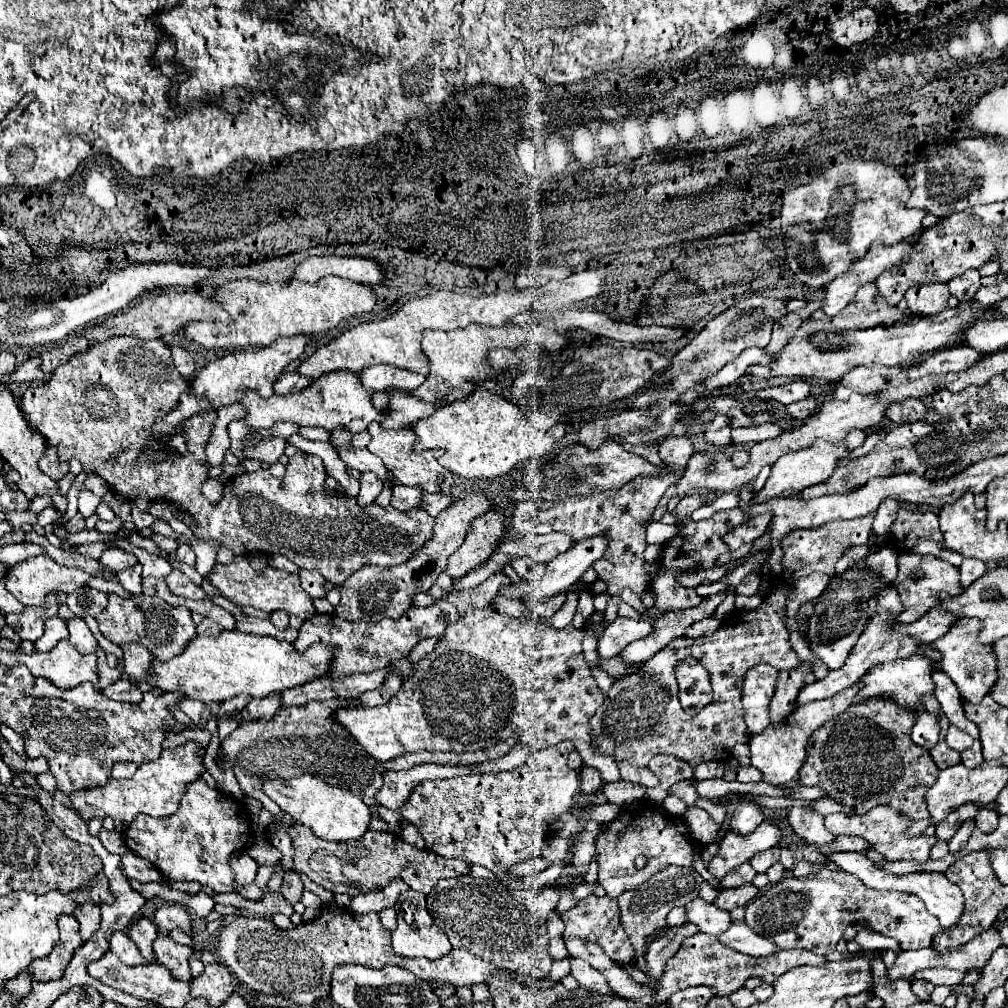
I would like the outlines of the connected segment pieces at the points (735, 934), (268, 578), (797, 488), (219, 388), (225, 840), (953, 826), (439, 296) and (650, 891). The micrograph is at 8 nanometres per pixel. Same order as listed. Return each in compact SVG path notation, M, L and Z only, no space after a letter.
M733 921L733 925L719 935L719 939L723 945L751 957L765 957L777 951L777 945L771 939L757 935L745 921Z
M237 557L229 565L219 565L217 563L213 573L209 575L209 579L223 593L225 599L229 599L231 603L241 605L241 607L261 609L265 613L271 613L271 611L277 611L277 609L285 609L291 615L299 615L301 619L311 619L313 613L315 613L311 597L305 595L305 591L301 589L299 575L291 575L291 573L285 573L285 571L279 571L279 569L273 569L273 567L269 567L265 571L265 575L261 575L249 565L247 557Z
M849 431L849 435L845 435L845 439L841 439L841 443L825 443L819 439L819 443L813 443L813 447L807 447L805 451L795 451L795 453L783 455L773 465L773 473L767 479L765 487L759 491L757 501L767 501L769 497L797 497L797 495L801 495L803 489L827 481L833 475L833 469L839 465L839 461L845 459L855 447L863 445L863 441L865 441L865 431Z
M307 335L279 337L279 339L275 339L275 343L263 347L263 349L235 351L235 353L229 353L229 355L209 363L205 369L201 369L201 373L191 383L193 393L183 393L177 409L173 409L167 417L155 421L153 433L157 435L157 433L161 433L165 429L173 429L173 427L177 427L177 423L181 423L189 415L195 415L195 413L199 413L203 409L209 409L209 407L221 409L223 405L225 407L233 405L233 403L237 403L237 399L241 399L241 391L257 391L261 397L271 397L275 379L281 375L281 371L291 361L295 361L305 351L307 343L309 343Z
M198 779L187 788L181 800L181 811L163 819L139 814L123 835L133 853L151 861L171 879L199 881L201 885L211 887L215 893L229 893L235 891L235 877L229 861L237 855L237 851L241 853L245 849L251 837L251 815L243 801L210 788L202 779Z
M991 803L986 806L975 806L973 804L963 805L957 810L951 811L951 813L941 821L941 823L937 823L937 837L943 839L943 841L949 841L949 839L953 837L953 833L957 831L957 827L965 821L965 816L966 818L974 818L977 812L983 808L997 811L996 803Z
M535 289L525 291L509 291L497 295L467 295L467 293L453 293L453 291L435 291L433 295L415 297L407 301L395 315L375 321L375 323L361 323L349 331L343 331L341 337L333 339L329 345L317 349L311 357L301 361L297 373L317 381L321 375L347 369L359 373L365 367L387 363L397 365L407 371L415 371L421 375L429 375L429 361L421 351L421 337L423 329L457 329L467 327L469 323L481 325L505 325L513 315L521 313L523 309L531 309L537 299Z
M667 867L665 871L659 871L657 875L653 875L647 883L643 883L637 889L625 891L619 897L619 907L621 907L621 923L625 927L625 933L631 941L631 945L635 947L637 959L635 965L637 969L641 969L645 973L645 955L647 955L647 947L649 947L649 939L667 927L667 913L677 907L677 905L685 905L689 903L689 899L695 899L699 895L699 887L703 883L703 877L691 869L691 867Z

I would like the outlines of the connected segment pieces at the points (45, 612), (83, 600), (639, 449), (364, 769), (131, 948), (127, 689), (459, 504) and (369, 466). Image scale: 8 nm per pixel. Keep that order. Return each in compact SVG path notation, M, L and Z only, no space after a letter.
M49 595L41 607L27 607L21 615L7 615L7 625L15 629L21 639L35 641L43 635L43 625L47 619L55 617L63 599L59 595Z
M79 587L77 591L67 595L65 603L77 617L97 617L107 607L107 593Z
M619 441L627 451L643 457L645 461L649 461L651 465L657 465L657 467L665 467L665 463L661 461L659 453L657 453L657 443L651 443L651 445L629 445L625 441Z
M329 699L319 703L307 703L301 707L287 707L281 709L271 721L245 721L241 723L223 743L221 751L225 753L223 767L233 767L235 777L241 785L241 789L247 795L253 795L257 801L263 803L263 807L278 819L279 825L272 833L272 845L282 853L281 863L288 869L297 872L293 862L295 851L292 846L288 829L294 820L285 811L279 809L267 795L263 793L263 781L267 779L287 779L297 777L299 773L311 773L319 779L327 781L335 787L345 787L347 791L353 791L355 795L361 795L361 799L369 807L379 807L375 801L377 791L383 785L383 767L379 769L379 763L357 743L353 743L353 737L345 727L337 727L331 717L339 707L347 707L347 699Z
M117 931L111 935L109 947L111 947L109 951L115 953L127 965L145 965L147 963L147 959L137 951L137 945L123 931Z
M123 678L107 687L102 693L109 699L129 699L131 695L131 703L137 703L141 695L139 689L135 689L127 679Z
M463 491L459 499L455 499L447 509L443 509L435 517L433 539L425 547L421 547L421 551L417 551L413 559L397 567L381 569L381 567L369 565L355 571L341 587L341 603L335 607L335 615L347 621L369 621L369 623L375 623L375 619L381 619L381 617L399 619L413 605L413 597L425 587L431 587L433 581L437 581L439 573L447 567L447 559L465 541L471 521L481 513L485 513L489 507L491 503L485 491Z
M347 447L347 449L337 449L337 453L339 453L339 459L341 459L347 467L359 469L361 473L365 473L365 471L373 471L373 473L377 473L377 475L383 479L383 483L391 485L389 475L387 475L387 471L385 471L385 465L383 465L381 459L379 459L377 455L373 455L371 451L367 451L367 449Z

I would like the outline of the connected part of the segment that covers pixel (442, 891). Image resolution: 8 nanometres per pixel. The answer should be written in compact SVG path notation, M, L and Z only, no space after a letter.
M465 875L441 879L435 891L427 895L427 909L455 949L467 949L499 969L547 977L553 959L549 955L545 923L547 915L555 911L557 901L557 893L551 887L513 891L501 883Z

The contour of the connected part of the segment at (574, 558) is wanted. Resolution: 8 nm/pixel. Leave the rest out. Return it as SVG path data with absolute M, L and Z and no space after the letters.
M597 535L597 537L591 537L591 539L585 539L585 541L579 541L575 543L569 551L565 551L565 555L557 555L557 559L551 559L549 565L547 565L547 571L543 575L541 581L533 583L533 581L521 581L521 583L513 583L509 587L501 587L501 595L509 597L509 599L531 599L531 601L545 601L561 591L569 591L575 587L575 583L579 581L579 577L597 561L601 559L601 555L605 553L609 545L609 539L605 535Z

